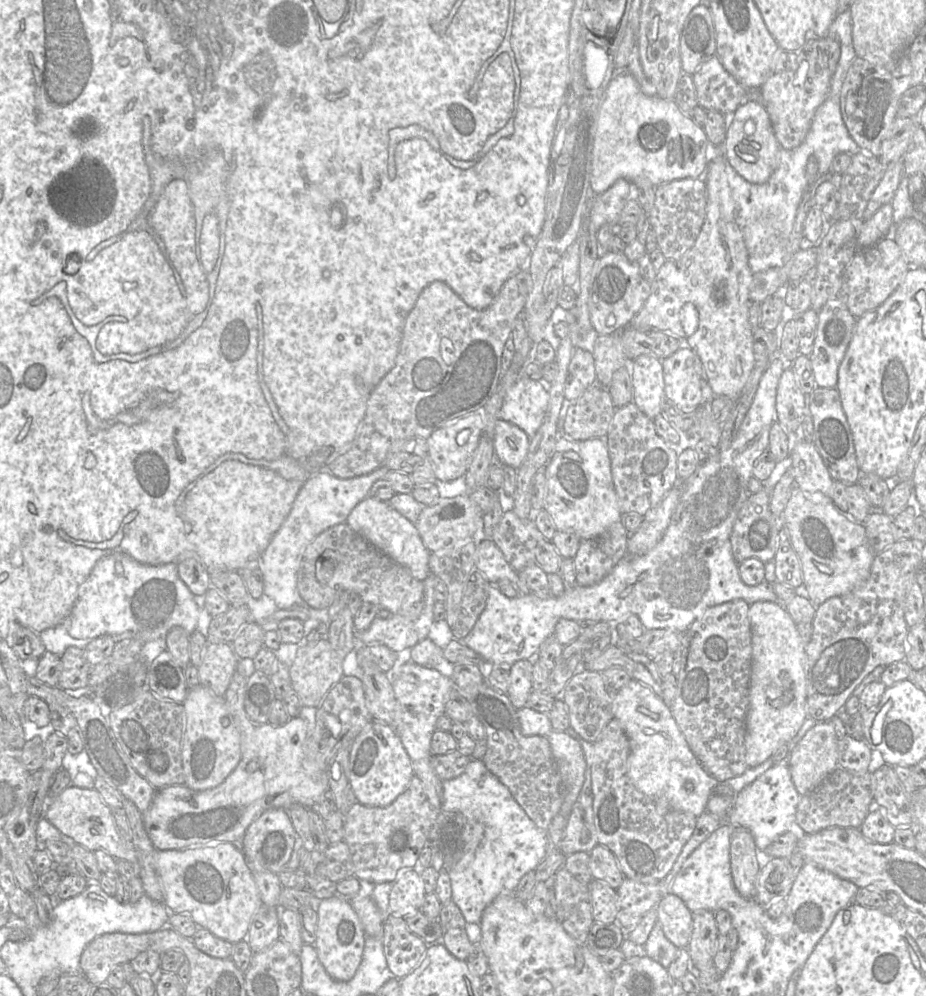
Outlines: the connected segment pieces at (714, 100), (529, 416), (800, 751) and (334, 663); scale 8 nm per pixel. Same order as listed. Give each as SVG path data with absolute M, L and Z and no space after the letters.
M716 55L705 61L692 78L698 106L705 110L732 115L749 98L750 91L725 70Z
M520 377L506 392L500 419L514 424L532 439L547 413L549 392L538 381Z
M818 722L791 752L789 772L803 796L818 787L838 766L838 740L831 722Z
M322 638L317 644L302 643L299 645L296 657L289 667L289 674L293 690L303 707L317 708L321 704L331 687L344 676L342 660L326 638Z

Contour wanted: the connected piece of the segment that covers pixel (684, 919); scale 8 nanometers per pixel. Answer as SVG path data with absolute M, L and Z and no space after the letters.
M667 893L656 909L665 937L678 949L687 948L693 931L693 914L686 904L678 896Z

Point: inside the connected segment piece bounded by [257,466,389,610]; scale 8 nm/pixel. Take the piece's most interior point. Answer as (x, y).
(324, 501)

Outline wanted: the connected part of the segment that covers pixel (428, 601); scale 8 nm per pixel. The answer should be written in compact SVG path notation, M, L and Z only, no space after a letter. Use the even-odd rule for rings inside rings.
M430 574L424 584L424 607L416 620L406 619L401 615L392 615L389 619L376 617L370 627L355 632L358 644L385 645L396 654L404 654L422 640L428 638L434 622L435 585L440 581Z

